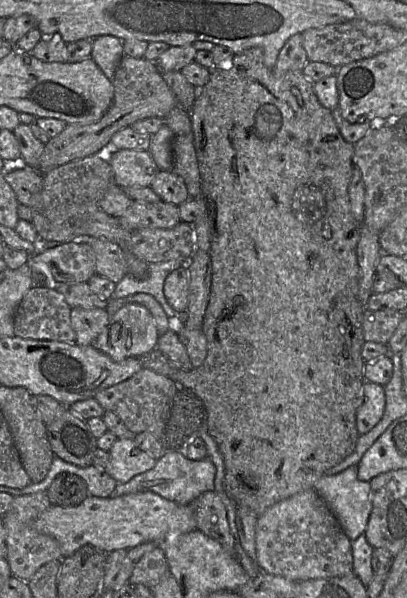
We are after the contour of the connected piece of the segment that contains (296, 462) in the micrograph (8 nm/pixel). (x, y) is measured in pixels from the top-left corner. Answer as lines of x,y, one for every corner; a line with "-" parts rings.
258,47
235,54
228,65
215,65
208,82
199,88
189,114
203,196
198,202
201,205
201,215
207,211
210,224
208,252
211,260
211,287
201,326
207,339
207,356
200,366
192,369
182,369
181,364
174,364
157,349
136,358
143,369
168,377
202,400
206,409
207,431
217,443
224,460
225,493
238,507
247,507
260,515
280,501
313,489
327,470
353,453
360,436
356,414
364,400
363,385
366,382
366,361
361,355
365,343
363,319
366,307
357,297
357,245
361,223
352,214
348,192
354,175
354,144
343,138
337,126
335,111
319,102
313,83
300,72
275,73
265,65
263,51

